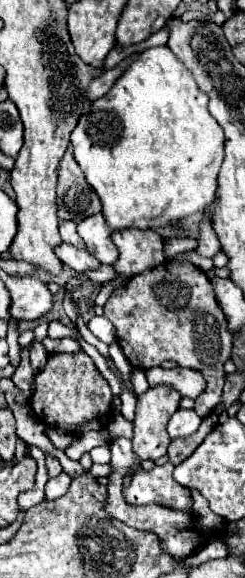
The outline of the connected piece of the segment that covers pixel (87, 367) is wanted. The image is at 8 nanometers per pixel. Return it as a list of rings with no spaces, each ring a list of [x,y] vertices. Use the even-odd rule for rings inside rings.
[[[54,353],[48,357],[46,367],[36,375],[36,389],[30,397],[30,409],[42,423],[50,427],[56,427],[58,423],[58,429],[84,433],[90,429],[100,429],[104,415],[108,421],[110,401],[110,385],[86,353]]]

